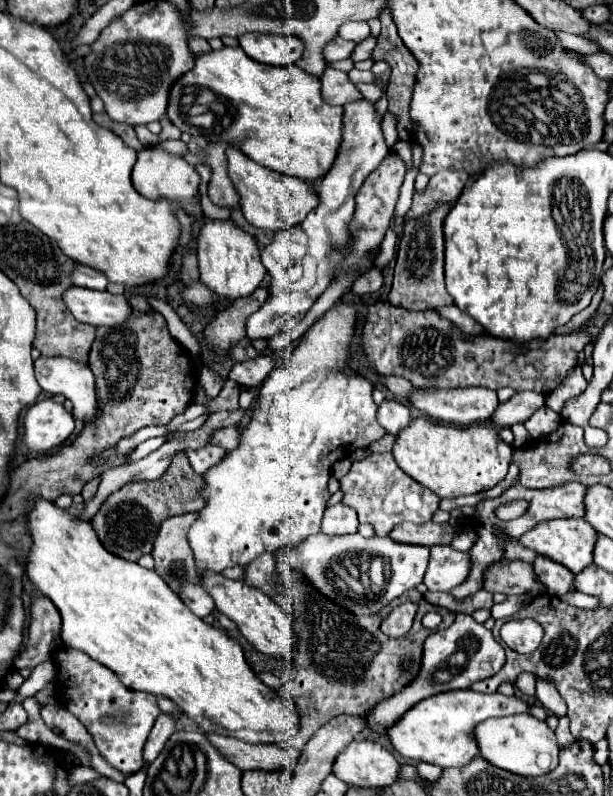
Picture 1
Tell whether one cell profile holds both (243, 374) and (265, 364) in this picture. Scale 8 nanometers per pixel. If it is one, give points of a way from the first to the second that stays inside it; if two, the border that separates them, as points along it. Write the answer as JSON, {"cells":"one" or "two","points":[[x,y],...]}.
{"cells":"one","points":[[250,382]]}

